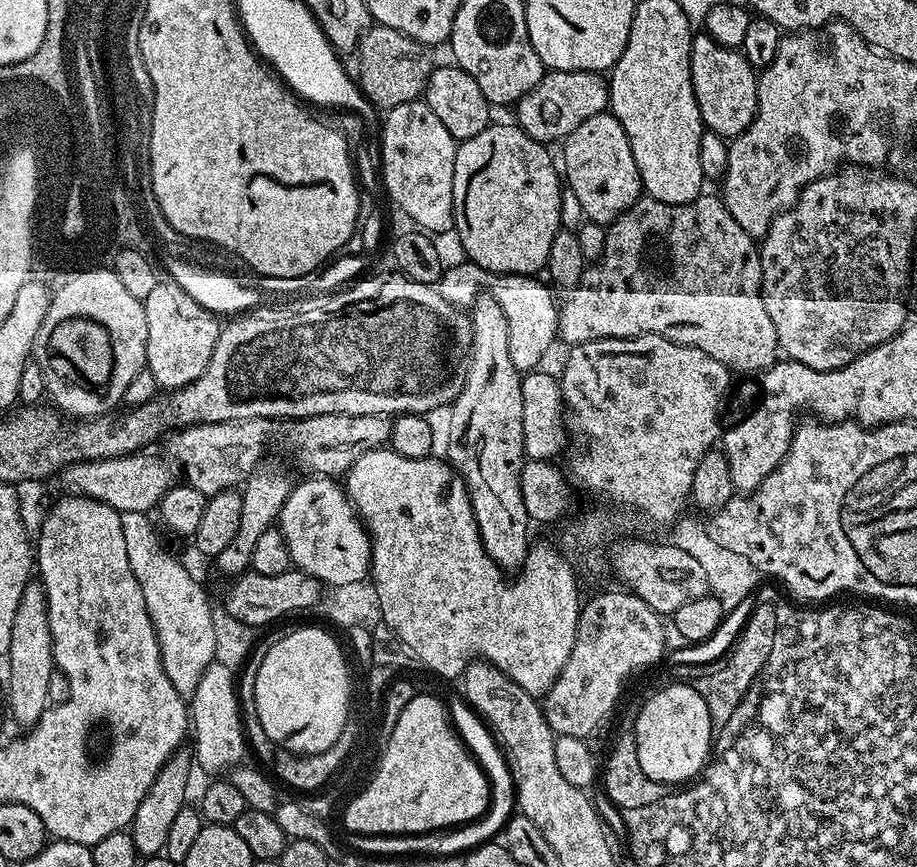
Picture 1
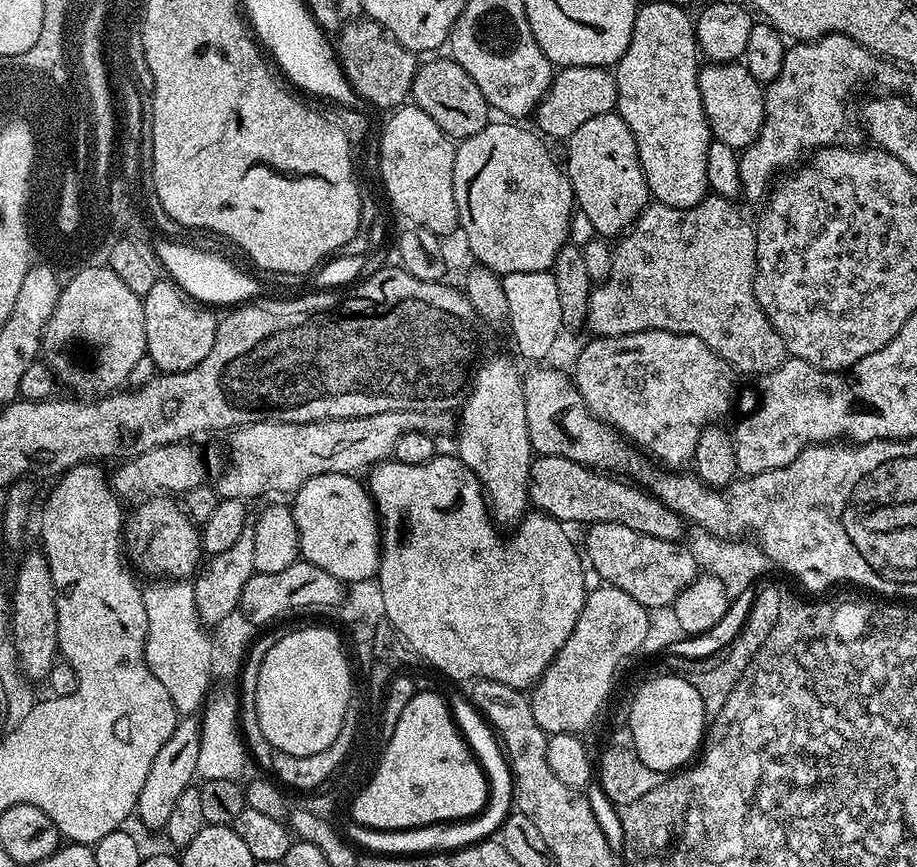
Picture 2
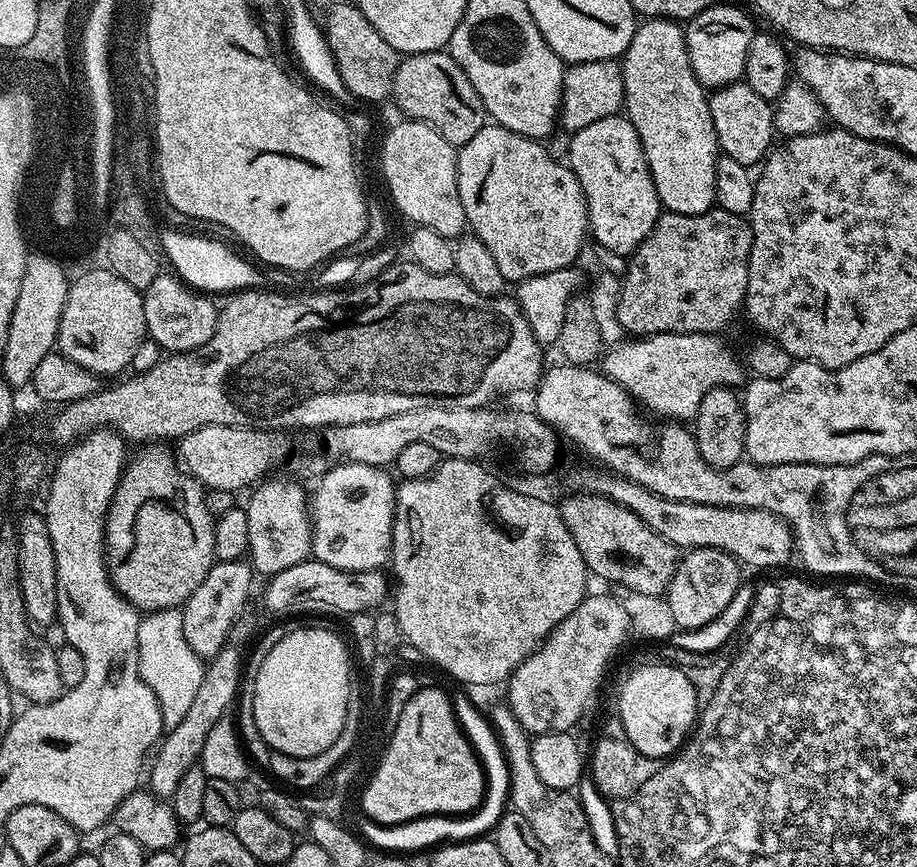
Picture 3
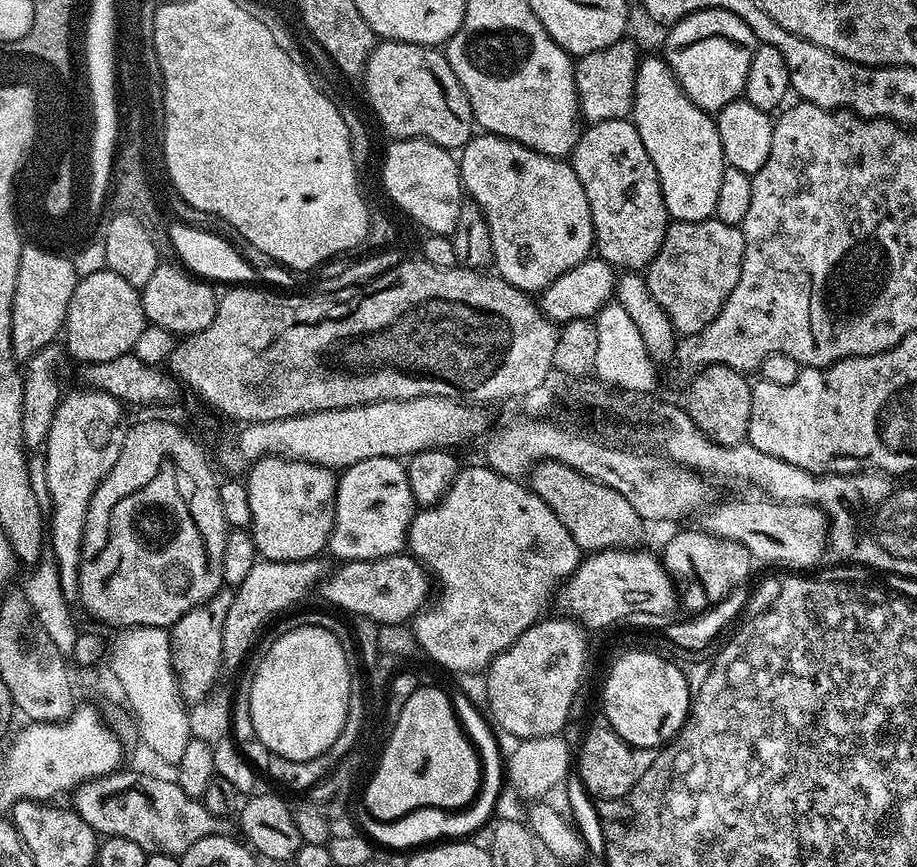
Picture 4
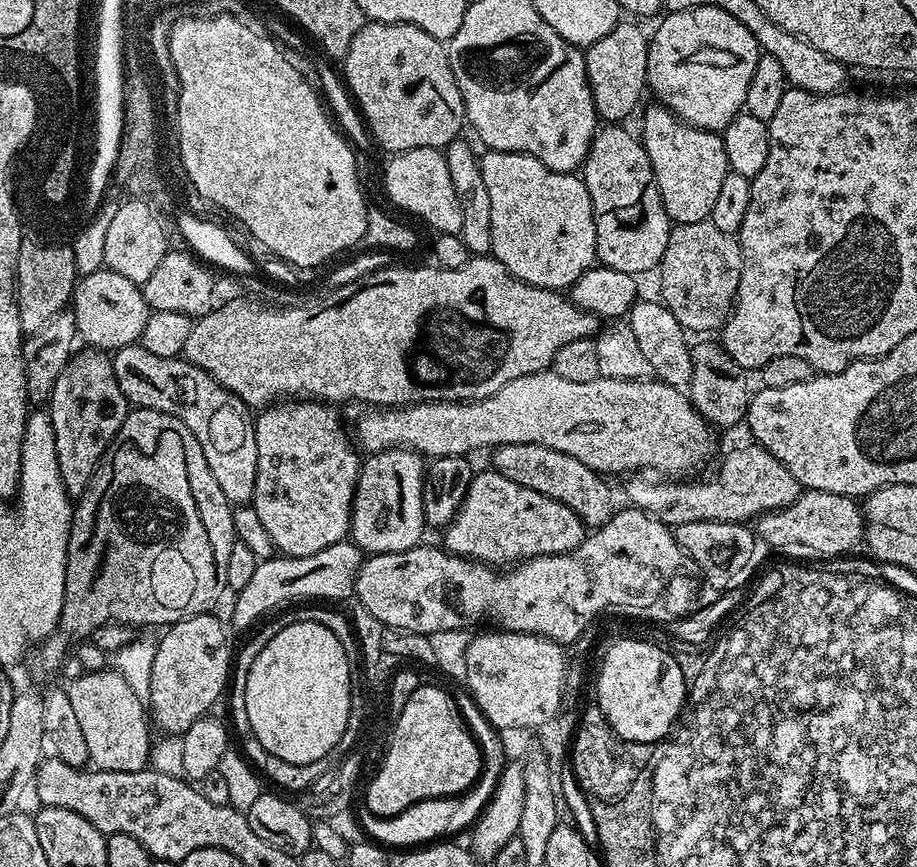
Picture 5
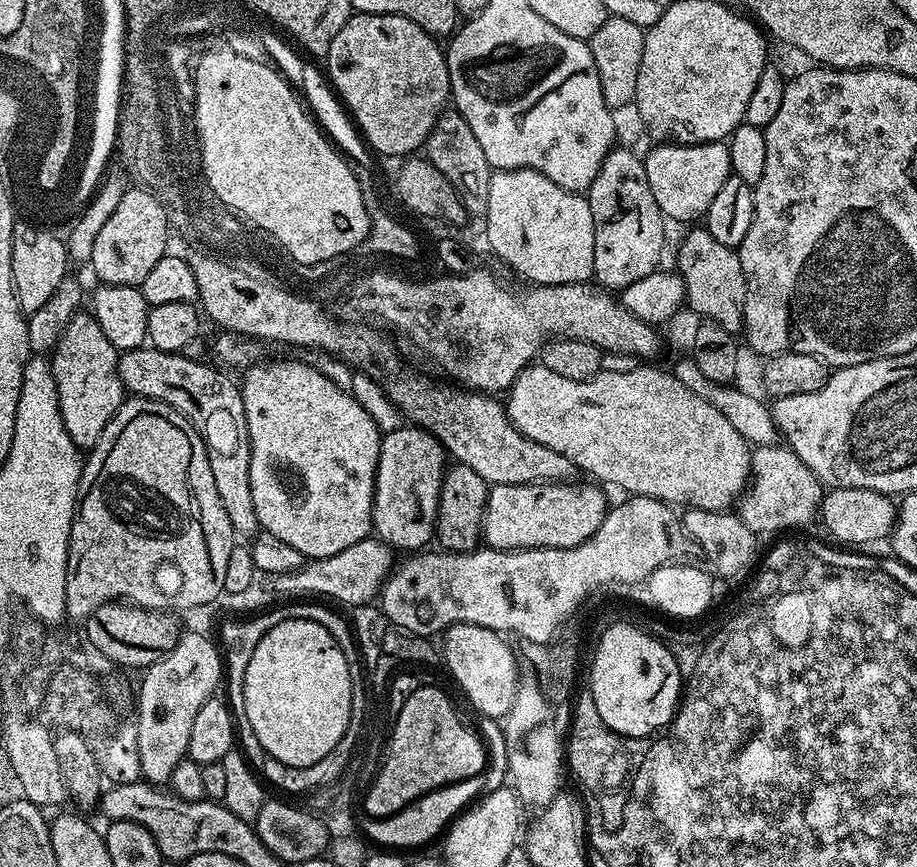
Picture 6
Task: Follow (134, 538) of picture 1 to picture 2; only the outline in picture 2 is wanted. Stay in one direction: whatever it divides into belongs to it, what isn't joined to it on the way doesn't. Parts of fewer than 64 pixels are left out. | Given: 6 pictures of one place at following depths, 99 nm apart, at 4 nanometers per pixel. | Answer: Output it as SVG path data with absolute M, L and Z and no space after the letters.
M186 582L155 584L158 585L146 588L142 594L148 623L144 660L154 678L158 678L162 686L166 686L170 702L174 702L177 713L181 717L190 716L201 711L209 695L208 683L212 684L214 680L210 668L210 638L196 613L196 593L193 585Z

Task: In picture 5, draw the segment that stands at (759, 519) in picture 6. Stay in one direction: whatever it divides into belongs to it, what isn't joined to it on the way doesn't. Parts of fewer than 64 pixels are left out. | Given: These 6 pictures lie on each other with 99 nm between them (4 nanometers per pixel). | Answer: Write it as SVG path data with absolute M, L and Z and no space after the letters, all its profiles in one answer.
M748 442L745 448L736 448L720 464L717 472L712 472L709 476L704 476L701 480L692 480L696 478L649 478L644 474L632 474L627 477L628 485L625 486L624 492L628 495L627 503L634 508L641 508L643 512L648 512L662 523L675 526L682 522L702 522L703 520L717 520L718 522L741 522L751 521L753 518L763 516L765 512L777 512L780 508L790 506L800 497L801 487L774 458L774 454L767 452L755 442Z

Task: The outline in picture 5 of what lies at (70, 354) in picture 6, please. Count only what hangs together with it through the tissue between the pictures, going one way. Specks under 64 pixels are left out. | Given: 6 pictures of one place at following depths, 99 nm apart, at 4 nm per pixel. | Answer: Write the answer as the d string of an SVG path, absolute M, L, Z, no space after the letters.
M91 346L77 351L54 382L50 397L50 415L54 430L54 446L58 454L58 470L69 497L79 498L86 490L94 470L100 465L105 450L128 417L130 405L118 390L112 356Z

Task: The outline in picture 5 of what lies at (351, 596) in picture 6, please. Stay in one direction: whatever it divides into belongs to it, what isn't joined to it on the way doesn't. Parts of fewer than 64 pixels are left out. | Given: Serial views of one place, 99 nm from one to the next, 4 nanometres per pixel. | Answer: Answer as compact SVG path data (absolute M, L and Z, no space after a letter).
M348 538L334 542L334 546L326 546L326 550L318 550L318 554L305 556L276 554L270 560L261 560L257 563L250 583L242 586L242 590L235 593L236 601L232 604L232 624L236 628L251 629L257 621L264 618L259 616L264 616L267 612L290 603L291 600L328 602L324 600L344 600L347 596L351 597L361 563L362 549Z

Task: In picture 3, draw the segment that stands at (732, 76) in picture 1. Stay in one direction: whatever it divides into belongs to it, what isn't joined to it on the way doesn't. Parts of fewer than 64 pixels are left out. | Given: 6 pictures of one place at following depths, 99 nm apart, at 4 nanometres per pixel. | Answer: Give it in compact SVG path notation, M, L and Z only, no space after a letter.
M737 82L715 89L709 95L708 105L710 118L714 118L714 134L719 151L734 158L734 162L749 166L759 165L773 147L772 136L777 135L776 114L770 101L762 98L762 94L754 94L748 84Z

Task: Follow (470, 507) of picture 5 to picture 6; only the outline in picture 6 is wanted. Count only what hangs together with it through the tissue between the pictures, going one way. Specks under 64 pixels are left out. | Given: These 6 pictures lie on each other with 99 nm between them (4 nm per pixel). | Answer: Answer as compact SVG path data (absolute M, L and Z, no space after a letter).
M537 482L535 484L491 485L491 487L488 489L488 501L486 502L486 510L484 511L484 523L482 525L483 543L490 548L515 550L517 548L573 548L582 542L586 542L586 538L590 538L594 534L594 530L598 530L598 526L602 526L604 515L608 513L610 507L610 500L607 500L607 498L604 497L605 489L603 487L597 486L592 482L587 482L588 484L576 483L577 482Z

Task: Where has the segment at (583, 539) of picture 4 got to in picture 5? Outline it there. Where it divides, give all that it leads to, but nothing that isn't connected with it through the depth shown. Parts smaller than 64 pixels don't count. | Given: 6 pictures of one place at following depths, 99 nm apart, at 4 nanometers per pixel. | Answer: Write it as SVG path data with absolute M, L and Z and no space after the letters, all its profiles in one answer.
M505 444L497 447L492 454L491 467L495 471L510 478L510 482L518 482L518 486L538 490L538 494L546 494L562 502L562 506L570 506L570 510L574 510L589 529L599 528L612 517L614 505L612 492L604 481L607 479L590 466L578 462L578 458L570 458L570 454L562 454L562 450L537 444Z

